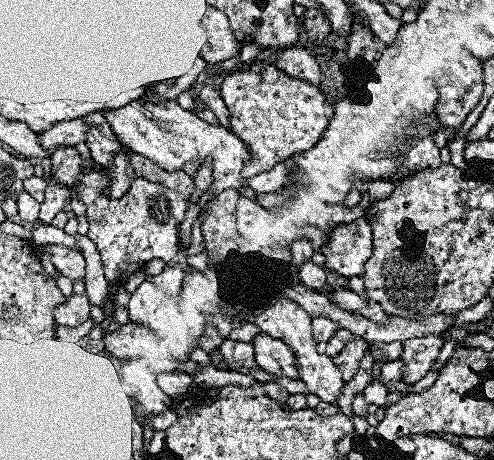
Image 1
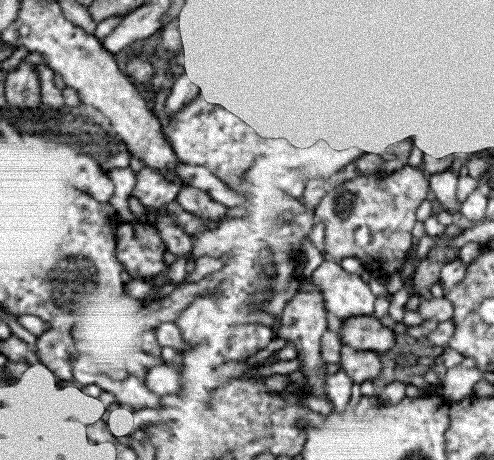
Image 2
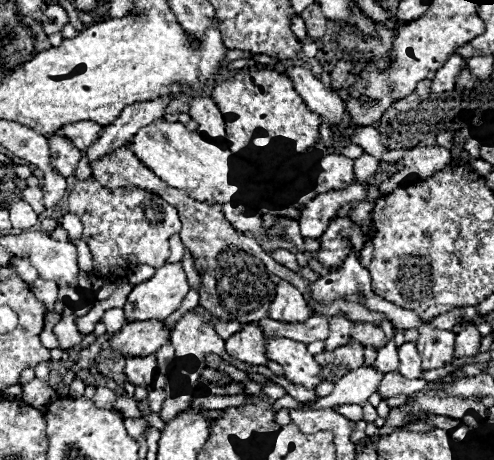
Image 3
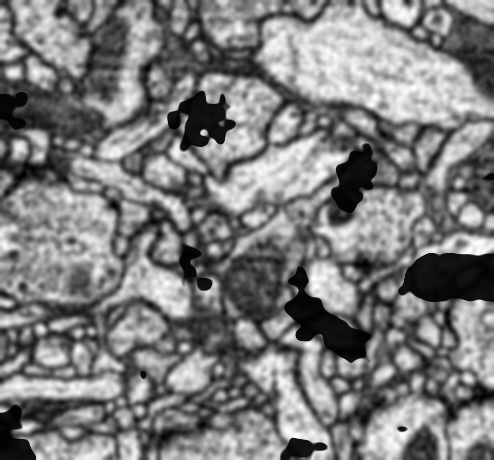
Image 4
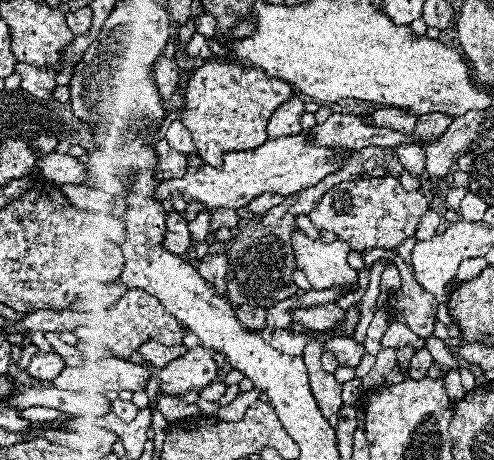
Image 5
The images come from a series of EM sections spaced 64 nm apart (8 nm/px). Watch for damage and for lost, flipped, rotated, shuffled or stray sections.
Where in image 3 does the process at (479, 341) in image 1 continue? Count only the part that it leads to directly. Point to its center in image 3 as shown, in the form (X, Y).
(467, 342)

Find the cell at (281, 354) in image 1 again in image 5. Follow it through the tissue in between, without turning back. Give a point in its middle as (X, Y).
(197, 369)

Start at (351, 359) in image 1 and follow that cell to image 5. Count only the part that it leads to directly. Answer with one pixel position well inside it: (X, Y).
(160, 356)

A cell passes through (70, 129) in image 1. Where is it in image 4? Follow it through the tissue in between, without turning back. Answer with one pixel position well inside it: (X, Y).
(405, 135)

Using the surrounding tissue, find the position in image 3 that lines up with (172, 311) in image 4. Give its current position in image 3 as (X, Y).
(321, 311)

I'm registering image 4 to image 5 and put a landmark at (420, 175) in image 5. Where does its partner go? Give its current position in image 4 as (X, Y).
(418, 184)

